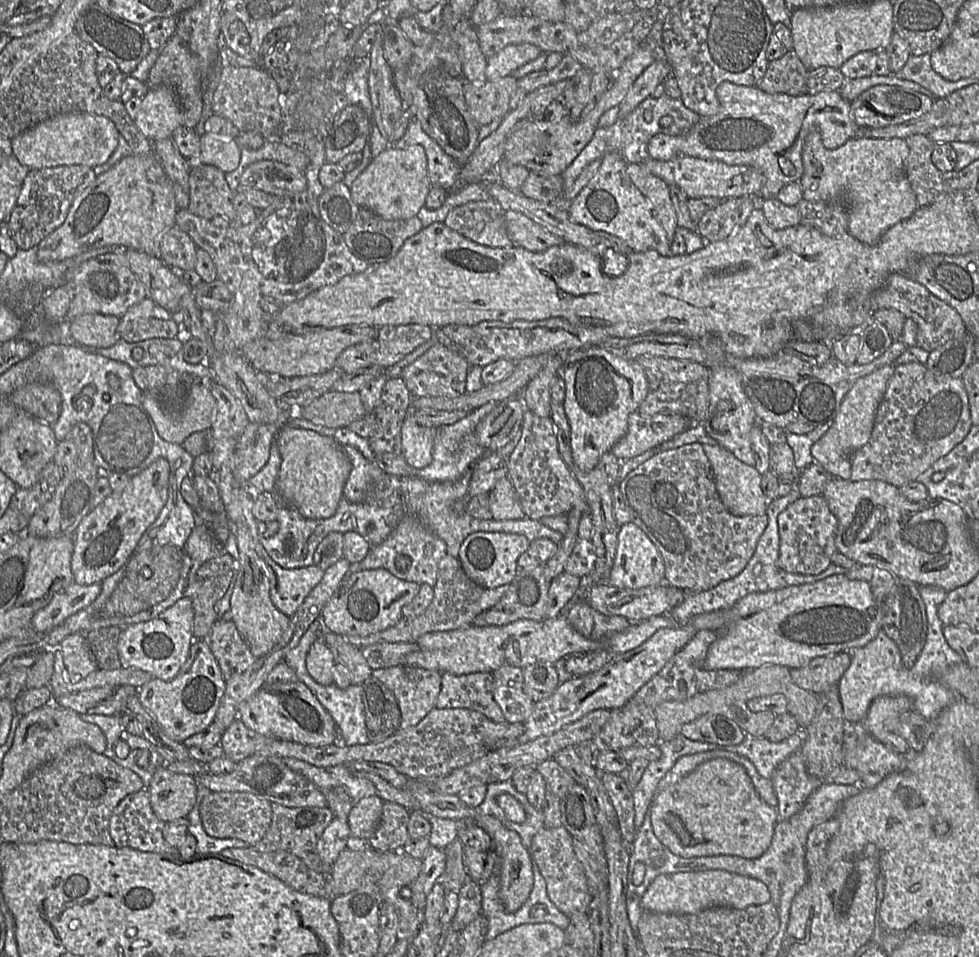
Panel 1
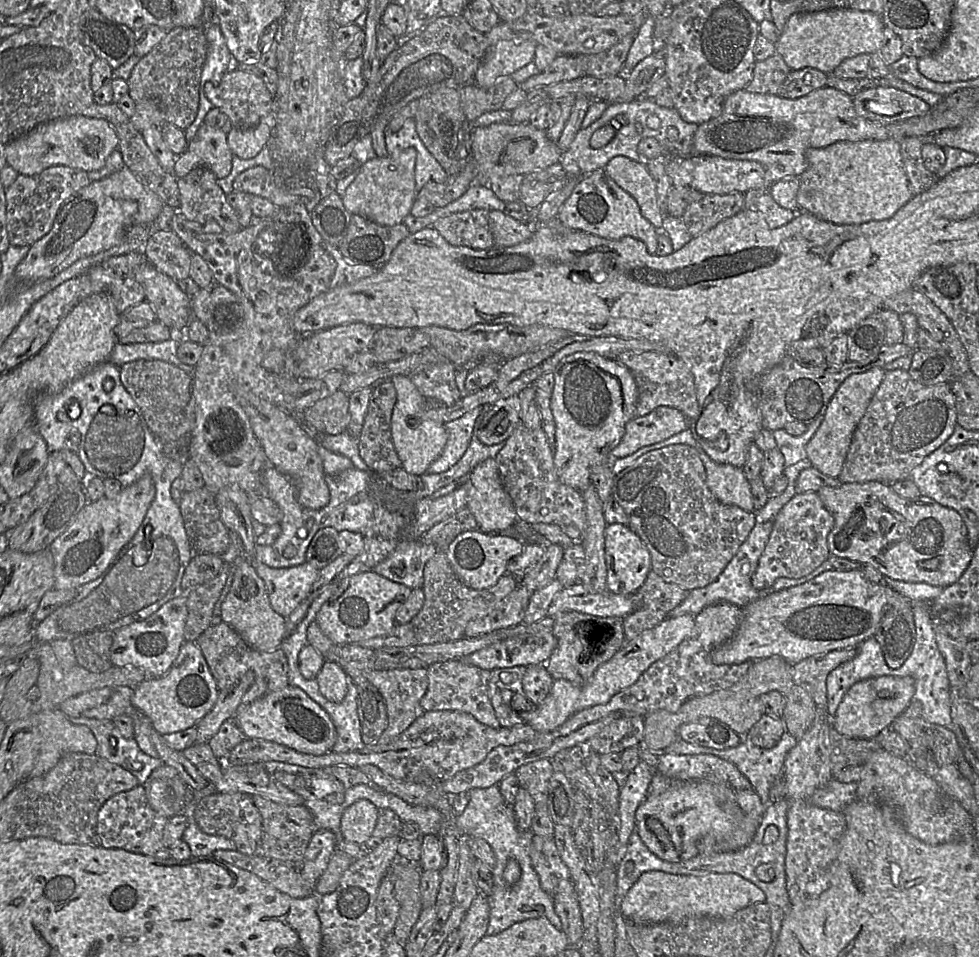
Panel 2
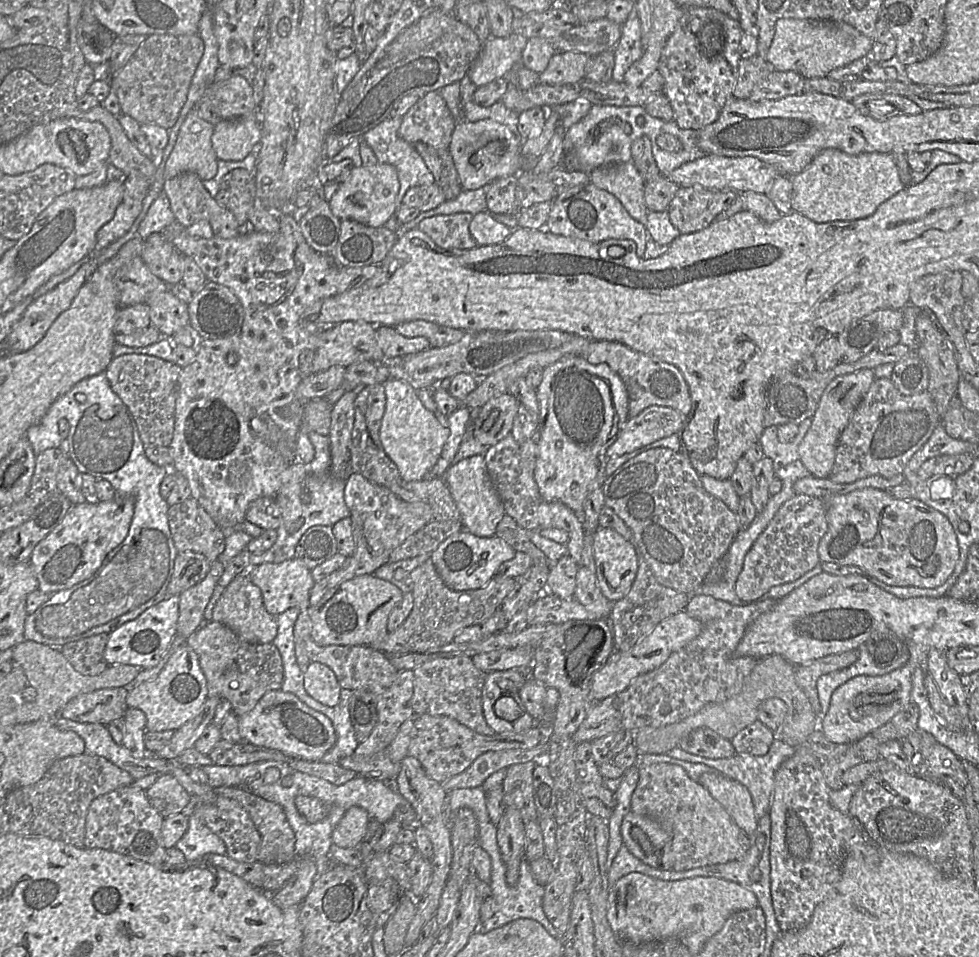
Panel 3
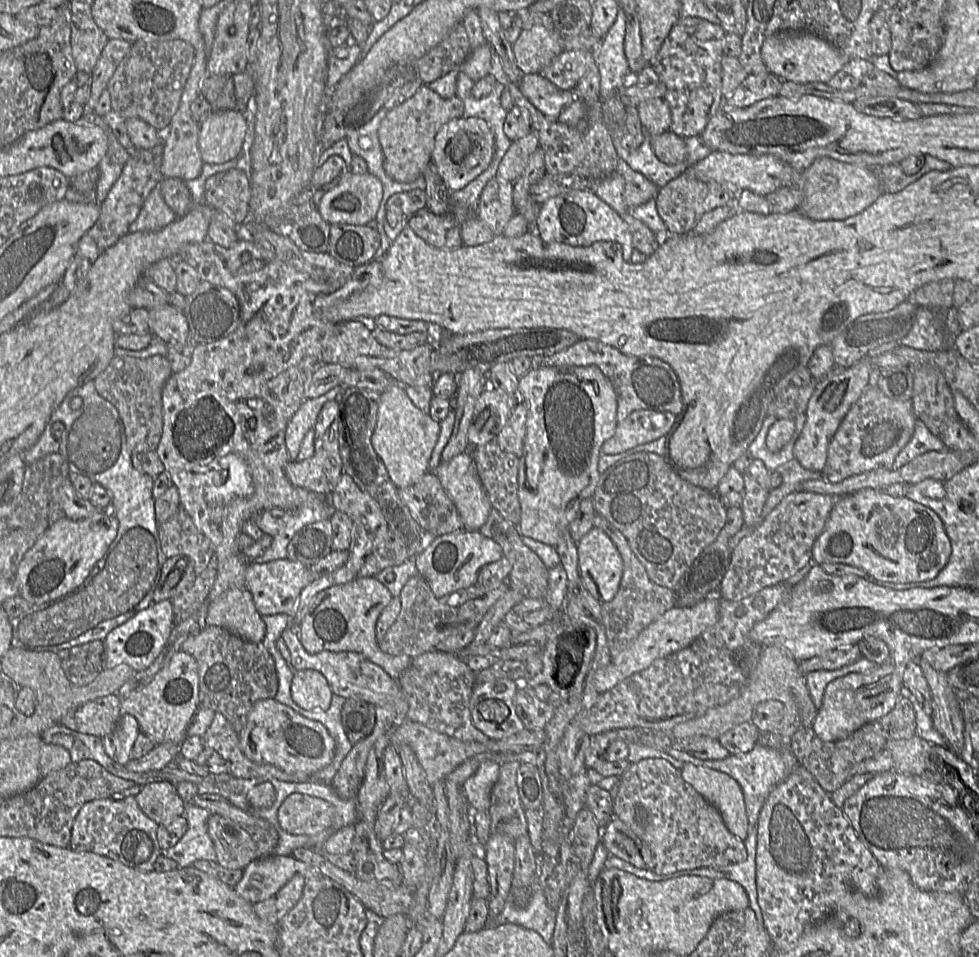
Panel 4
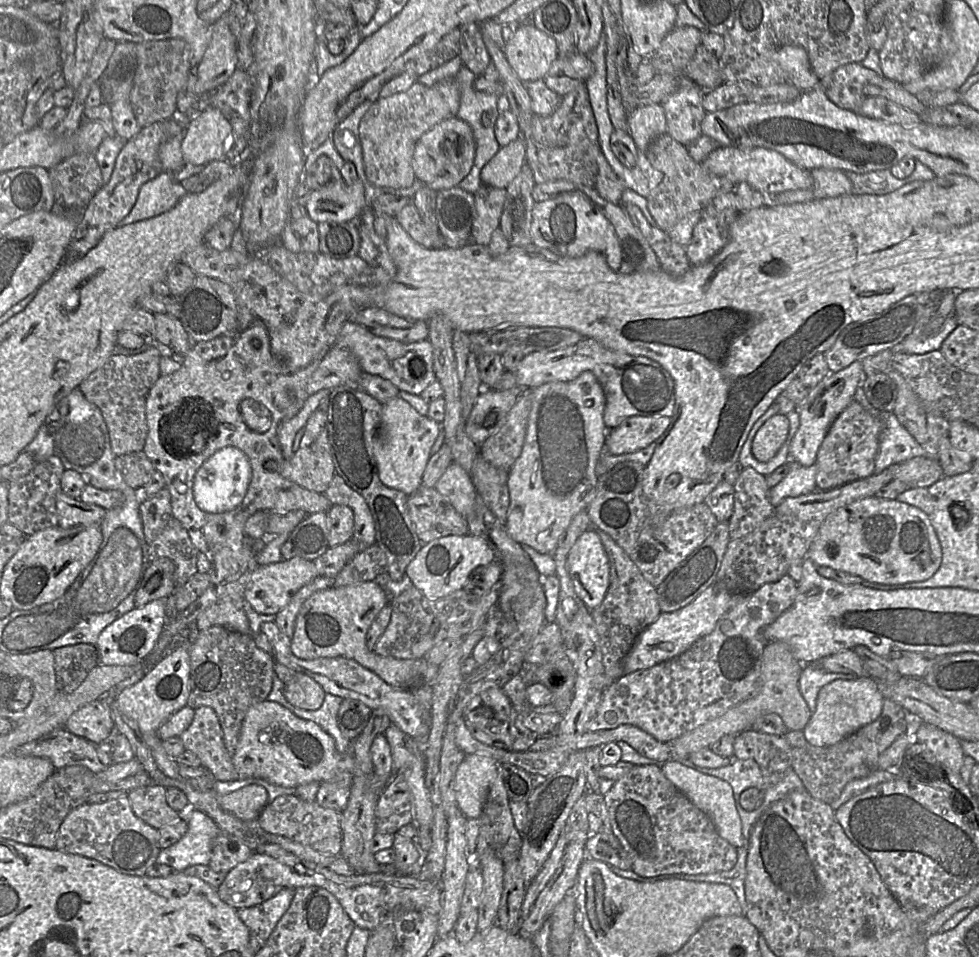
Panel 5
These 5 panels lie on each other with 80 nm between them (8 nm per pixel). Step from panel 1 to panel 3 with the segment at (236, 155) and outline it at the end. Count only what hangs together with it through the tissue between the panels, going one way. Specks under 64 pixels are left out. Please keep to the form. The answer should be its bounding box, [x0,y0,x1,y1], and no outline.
[164,106,218,180]

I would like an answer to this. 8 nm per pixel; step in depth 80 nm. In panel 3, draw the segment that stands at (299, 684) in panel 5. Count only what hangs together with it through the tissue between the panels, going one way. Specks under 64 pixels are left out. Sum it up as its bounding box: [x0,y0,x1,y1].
[303,662,342,705]

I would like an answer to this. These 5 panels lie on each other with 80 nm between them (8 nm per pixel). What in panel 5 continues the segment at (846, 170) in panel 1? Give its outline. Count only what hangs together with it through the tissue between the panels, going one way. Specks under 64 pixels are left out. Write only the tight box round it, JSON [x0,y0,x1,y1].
[810,168,852,200]

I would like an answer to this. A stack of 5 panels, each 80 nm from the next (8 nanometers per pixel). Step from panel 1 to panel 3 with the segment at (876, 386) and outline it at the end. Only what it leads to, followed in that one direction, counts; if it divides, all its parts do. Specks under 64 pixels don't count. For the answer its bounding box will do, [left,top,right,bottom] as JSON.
[798,369,875,478]

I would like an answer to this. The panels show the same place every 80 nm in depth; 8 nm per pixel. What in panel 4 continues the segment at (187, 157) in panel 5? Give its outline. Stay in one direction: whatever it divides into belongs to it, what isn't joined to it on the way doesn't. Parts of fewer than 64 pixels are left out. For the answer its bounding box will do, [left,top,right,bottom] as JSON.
[198,109,248,164]

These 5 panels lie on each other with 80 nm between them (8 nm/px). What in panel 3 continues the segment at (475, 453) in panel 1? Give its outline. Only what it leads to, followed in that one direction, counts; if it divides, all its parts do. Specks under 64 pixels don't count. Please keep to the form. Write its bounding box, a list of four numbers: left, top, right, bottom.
[428,407,471,477]

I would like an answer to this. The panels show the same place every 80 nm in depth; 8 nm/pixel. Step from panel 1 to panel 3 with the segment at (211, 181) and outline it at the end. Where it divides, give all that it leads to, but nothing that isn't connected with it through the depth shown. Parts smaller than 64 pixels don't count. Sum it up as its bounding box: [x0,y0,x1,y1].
[162,172,239,238]

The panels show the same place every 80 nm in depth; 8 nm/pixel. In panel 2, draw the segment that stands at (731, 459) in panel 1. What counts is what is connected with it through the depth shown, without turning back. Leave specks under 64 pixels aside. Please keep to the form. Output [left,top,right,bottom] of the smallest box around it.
[698,449,756,512]

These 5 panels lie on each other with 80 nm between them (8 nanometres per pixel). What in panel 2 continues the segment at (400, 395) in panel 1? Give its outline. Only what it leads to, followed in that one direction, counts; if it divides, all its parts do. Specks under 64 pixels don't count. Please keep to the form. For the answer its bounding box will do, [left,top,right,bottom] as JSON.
[359,380,401,474]

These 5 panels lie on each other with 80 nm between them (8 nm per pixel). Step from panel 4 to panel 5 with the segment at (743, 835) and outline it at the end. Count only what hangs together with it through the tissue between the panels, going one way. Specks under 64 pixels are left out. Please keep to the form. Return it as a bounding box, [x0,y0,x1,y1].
[661,758,744,848]

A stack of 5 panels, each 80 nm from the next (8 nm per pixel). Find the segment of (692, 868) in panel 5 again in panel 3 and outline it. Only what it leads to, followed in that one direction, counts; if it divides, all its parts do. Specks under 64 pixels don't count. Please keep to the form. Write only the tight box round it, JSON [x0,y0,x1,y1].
[631,763,751,871]

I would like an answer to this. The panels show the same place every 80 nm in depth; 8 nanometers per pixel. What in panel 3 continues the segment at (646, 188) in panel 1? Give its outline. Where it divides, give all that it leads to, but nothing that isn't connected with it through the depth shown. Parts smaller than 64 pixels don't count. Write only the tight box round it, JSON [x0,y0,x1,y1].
[589,162,649,224]

